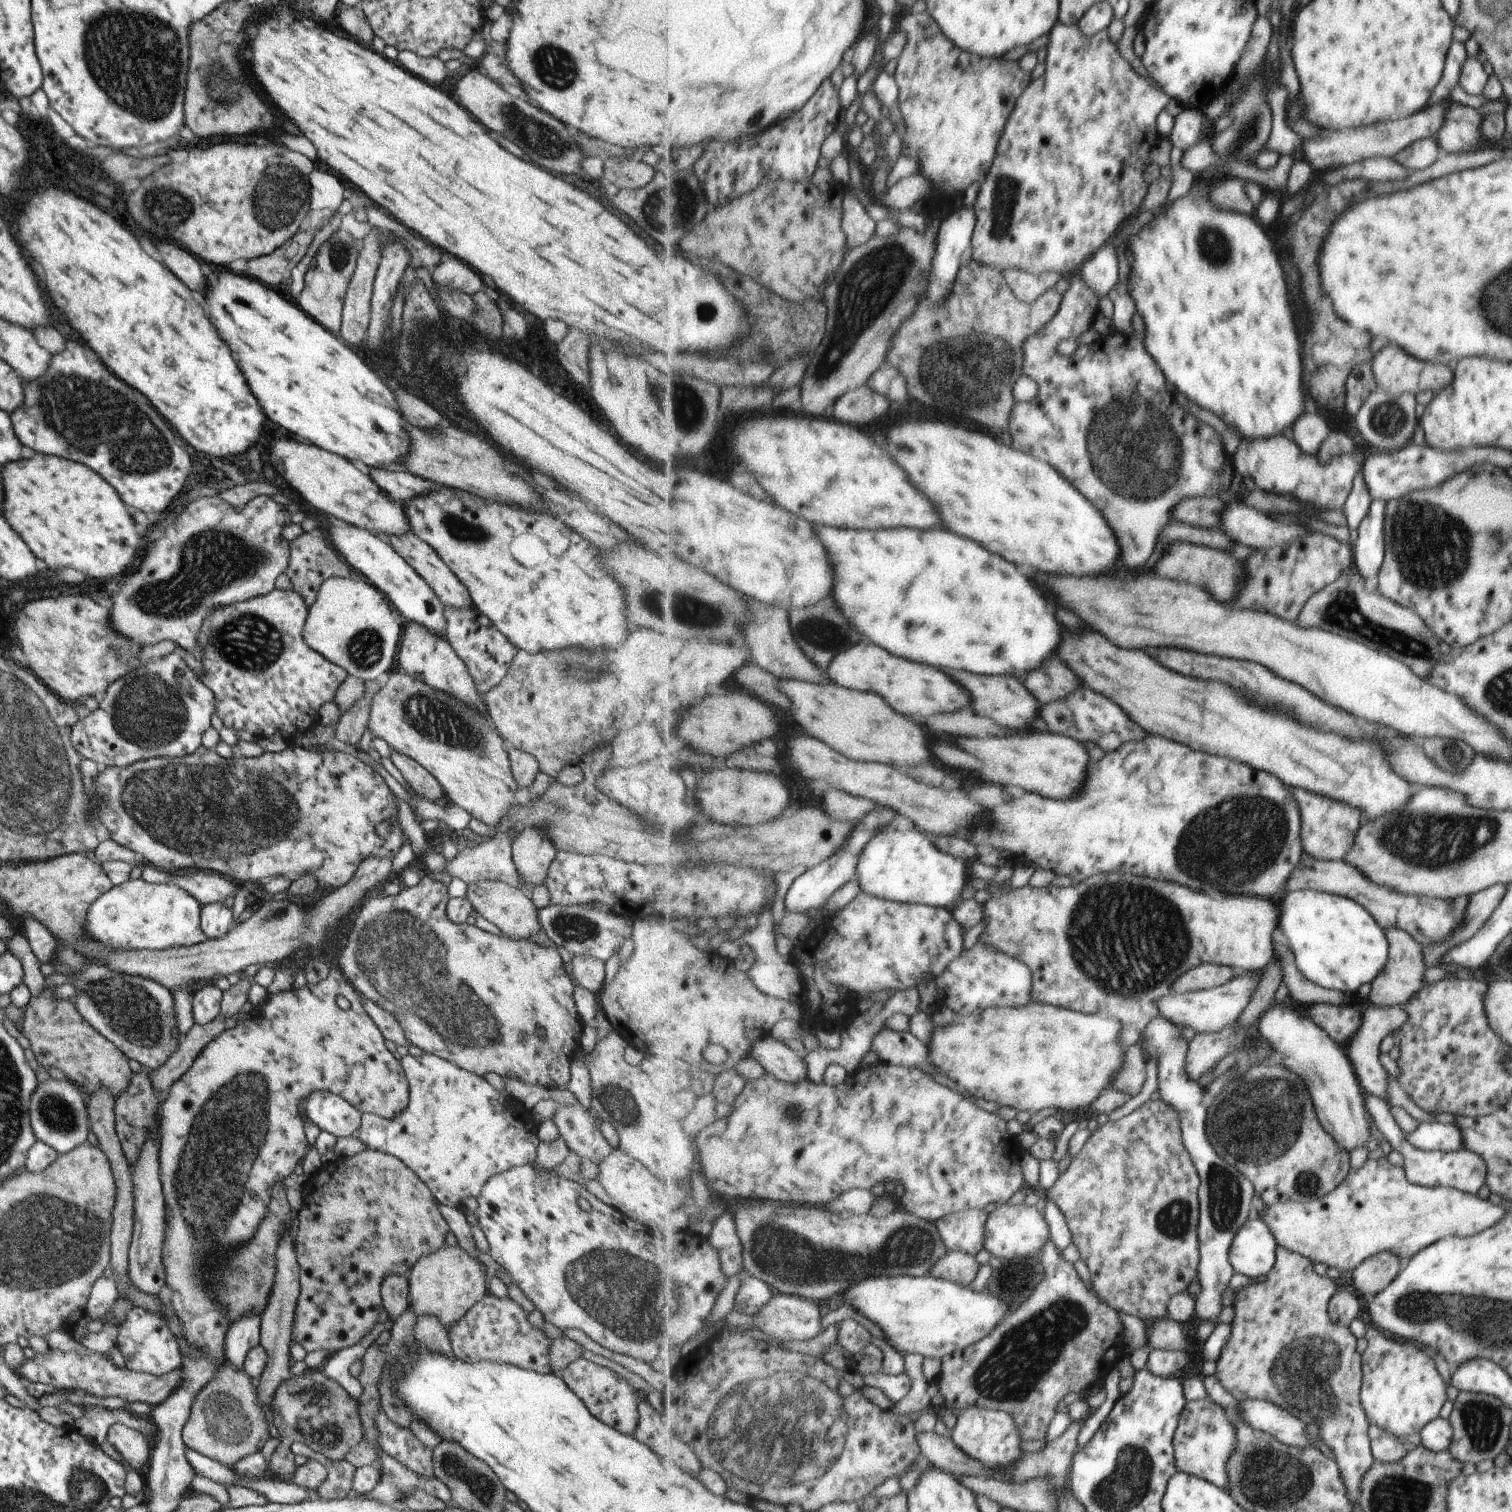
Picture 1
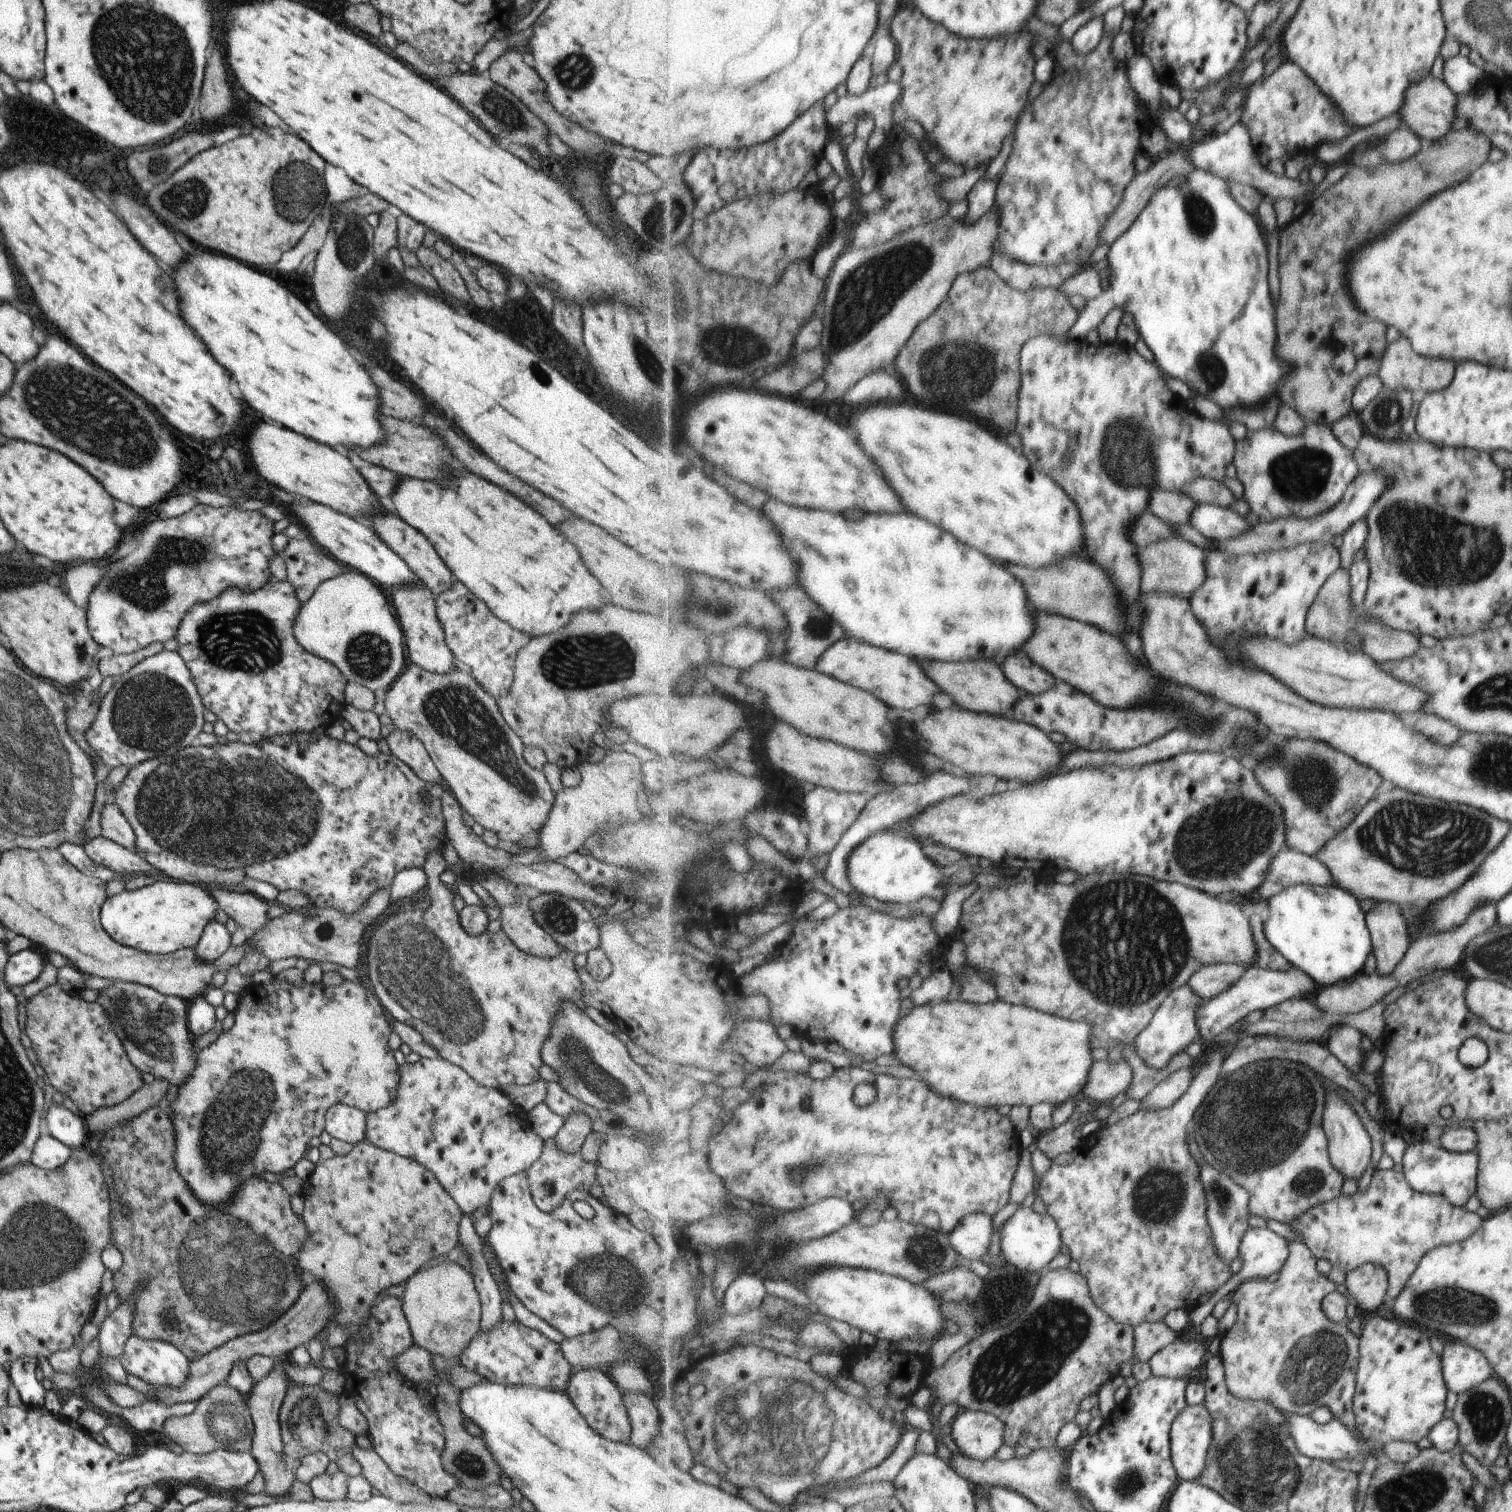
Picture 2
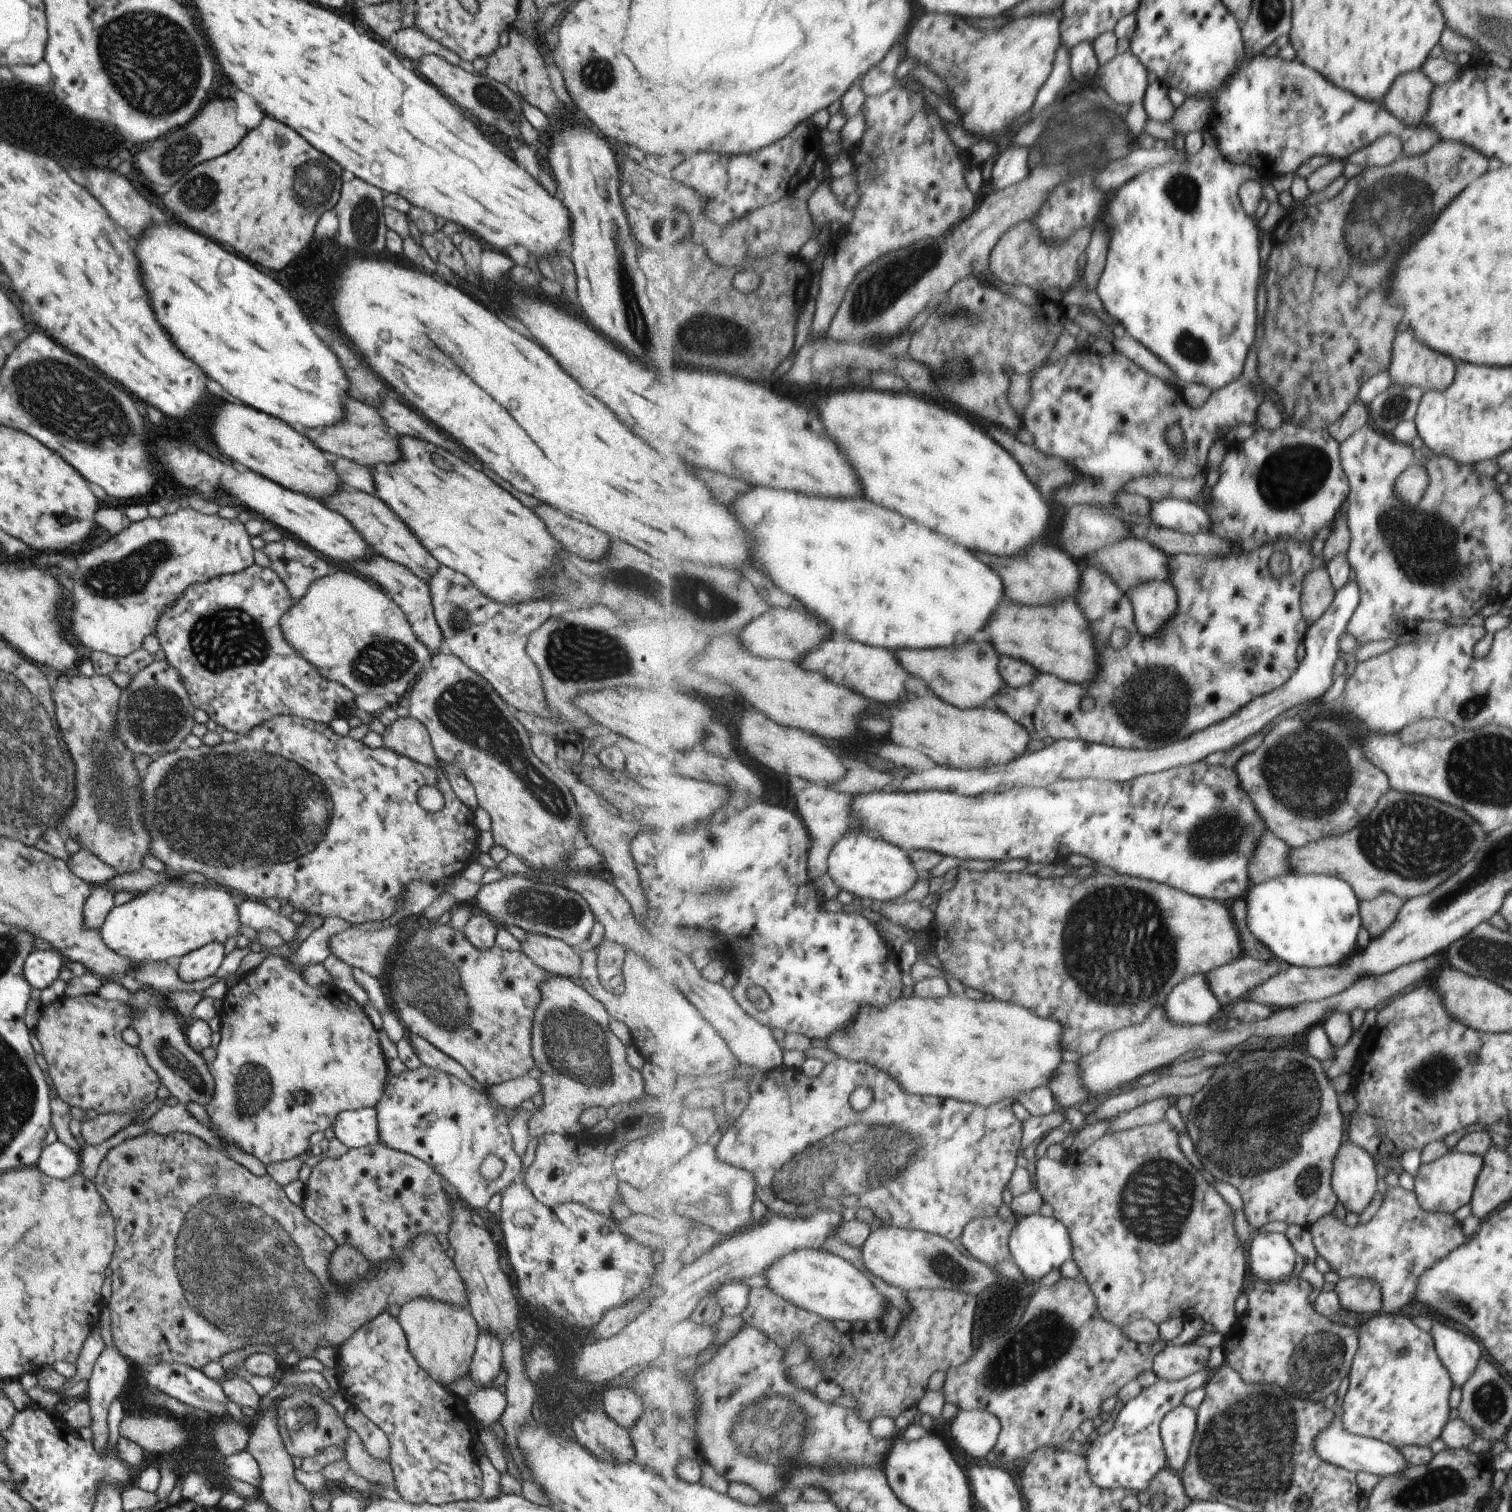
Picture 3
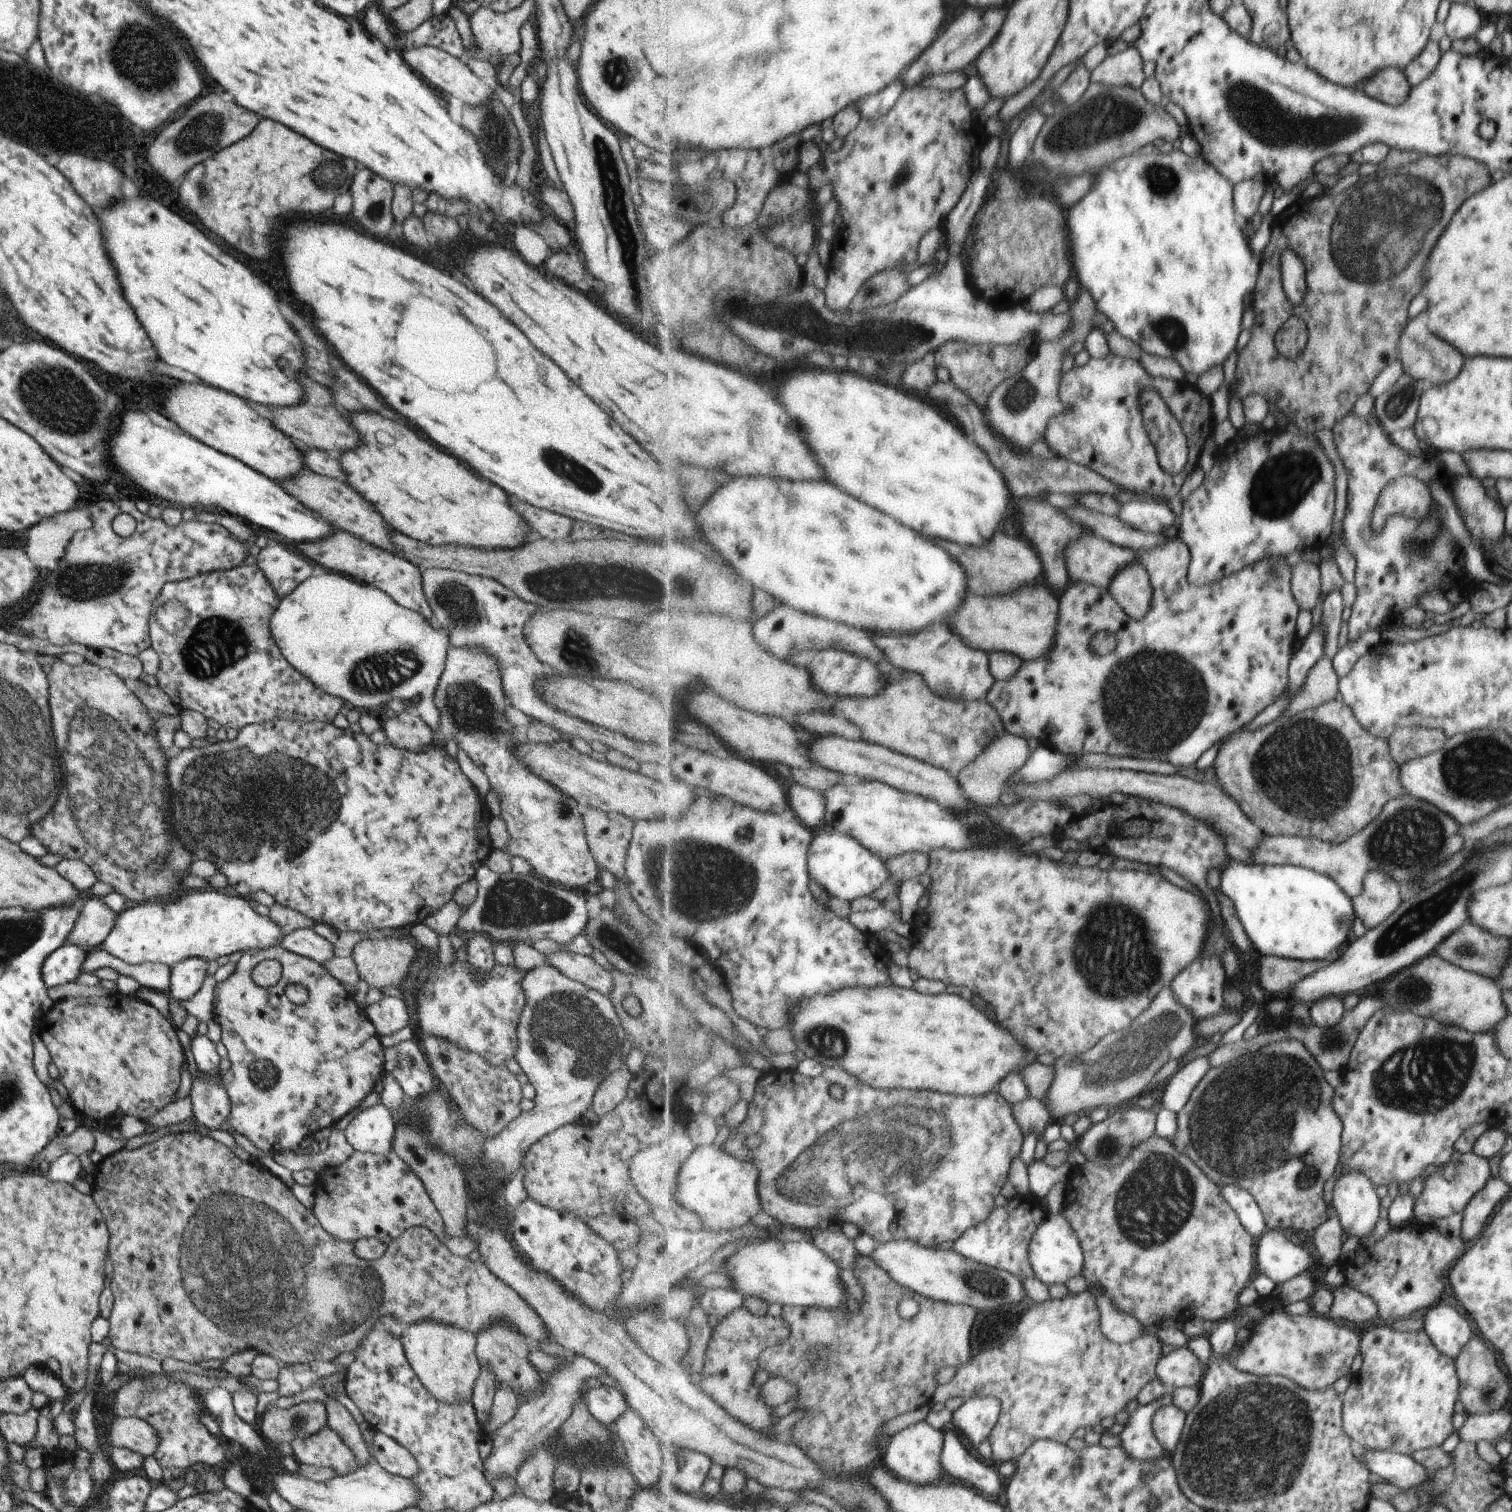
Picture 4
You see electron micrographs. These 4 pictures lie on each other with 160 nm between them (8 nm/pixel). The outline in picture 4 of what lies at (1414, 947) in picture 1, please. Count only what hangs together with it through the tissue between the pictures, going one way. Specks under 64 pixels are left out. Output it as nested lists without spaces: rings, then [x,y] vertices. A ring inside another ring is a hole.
[[[1380,870],[1364,876],[1364,890],[1355,897],[1356,916],[1367,930],[1380,926],[1402,904],[1399,884]]]

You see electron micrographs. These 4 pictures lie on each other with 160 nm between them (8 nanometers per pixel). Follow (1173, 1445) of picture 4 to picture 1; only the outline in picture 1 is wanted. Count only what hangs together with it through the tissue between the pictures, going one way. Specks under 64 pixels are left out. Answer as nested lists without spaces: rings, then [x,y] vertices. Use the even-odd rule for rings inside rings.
[[[1212,1398],[1189,1402],[1175,1436],[1175,1453],[1179,1470],[1212,1481],[1220,1485],[1220,1488],[1226,1489],[1230,1486],[1228,1460],[1234,1455],[1236,1442],[1238,1442],[1236,1428],[1222,1405]]]

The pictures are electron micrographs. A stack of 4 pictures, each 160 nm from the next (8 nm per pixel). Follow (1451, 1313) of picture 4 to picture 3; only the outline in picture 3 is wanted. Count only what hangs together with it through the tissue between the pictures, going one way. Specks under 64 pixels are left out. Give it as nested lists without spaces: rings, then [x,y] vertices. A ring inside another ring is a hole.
[[[1435,1320],[1431,1331],[1445,1367],[1448,1368],[1457,1386],[1462,1386],[1484,1354],[1481,1344],[1472,1336],[1464,1334],[1462,1330],[1456,1330]]]

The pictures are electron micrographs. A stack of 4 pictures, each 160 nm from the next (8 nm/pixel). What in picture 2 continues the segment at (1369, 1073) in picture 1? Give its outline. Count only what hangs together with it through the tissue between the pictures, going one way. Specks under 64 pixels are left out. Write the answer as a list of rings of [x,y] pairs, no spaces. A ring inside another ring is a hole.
[[[1338,1025],[1331,1031],[1328,1048],[1330,1052],[1350,1071],[1360,1071],[1363,1051],[1360,1047],[1362,1033],[1354,1027]]]

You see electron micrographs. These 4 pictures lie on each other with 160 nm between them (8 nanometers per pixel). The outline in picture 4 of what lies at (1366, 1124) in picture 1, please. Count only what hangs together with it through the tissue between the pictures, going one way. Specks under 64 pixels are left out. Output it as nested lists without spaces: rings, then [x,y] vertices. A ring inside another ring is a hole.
[[[1362,1170],[1340,1173],[1330,1188],[1330,1195],[1343,1234],[1359,1239],[1372,1234],[1380,1214],[1380,1198],[1376,1196],[1374,1182],[1370,1177]]]

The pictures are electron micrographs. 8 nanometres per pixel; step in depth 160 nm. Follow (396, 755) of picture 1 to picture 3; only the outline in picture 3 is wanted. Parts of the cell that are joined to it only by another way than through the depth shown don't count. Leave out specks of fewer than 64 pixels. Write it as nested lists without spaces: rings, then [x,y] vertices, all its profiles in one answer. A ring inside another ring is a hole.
[[[398,717],[385,727],[383,746],[426,766],[441,765],[431,743],[425,724],[414,717]]]

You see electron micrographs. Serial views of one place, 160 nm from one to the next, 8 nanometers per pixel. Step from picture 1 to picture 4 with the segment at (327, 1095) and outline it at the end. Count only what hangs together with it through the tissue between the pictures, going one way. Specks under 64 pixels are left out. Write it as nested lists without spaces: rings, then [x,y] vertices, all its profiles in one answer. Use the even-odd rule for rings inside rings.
[[[376,1104],[358,1113],[344,1134],[355,1151],[384,1156],[393,1149],[395,1131],[395,1119],[391,1111],[382,1104]]]

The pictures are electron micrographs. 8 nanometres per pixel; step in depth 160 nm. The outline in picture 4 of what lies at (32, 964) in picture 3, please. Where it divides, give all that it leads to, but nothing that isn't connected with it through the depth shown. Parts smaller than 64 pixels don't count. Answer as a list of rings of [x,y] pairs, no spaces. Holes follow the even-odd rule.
[[[63,945],[56,948],[42,964],[42,980],[46,987],[62,986],[73,982],[82,973],[82,964],[88,951],[78,946]]]

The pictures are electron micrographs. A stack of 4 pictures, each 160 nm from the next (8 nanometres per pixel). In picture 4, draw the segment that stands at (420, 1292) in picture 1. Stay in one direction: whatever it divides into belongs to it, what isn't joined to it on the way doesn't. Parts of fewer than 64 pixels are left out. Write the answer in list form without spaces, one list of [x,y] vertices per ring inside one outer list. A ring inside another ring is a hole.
[[[420,1320],[402,1331],[400,1337],[405,1356],[422,1385],[438,1402],[456,1404],[470,1402],[476,1380],[480,1377],[481,1365],[476,1355],[477,1338],[472,1332],[454,1328],[450,1324]]]

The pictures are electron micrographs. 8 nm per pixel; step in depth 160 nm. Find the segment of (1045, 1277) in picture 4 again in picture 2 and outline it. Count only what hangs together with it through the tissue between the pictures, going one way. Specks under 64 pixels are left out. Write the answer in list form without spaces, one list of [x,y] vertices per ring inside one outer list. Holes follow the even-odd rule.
[[[1020,1206],[1006,1222],[1001,1232],[1002,1252],[1007,1260],[1022,1270],[1045,1273],[1048,1264],[1062,1252],[1062,1230],[1060,1223],[1050,1213],[1039,1214],[1032,1207]]]

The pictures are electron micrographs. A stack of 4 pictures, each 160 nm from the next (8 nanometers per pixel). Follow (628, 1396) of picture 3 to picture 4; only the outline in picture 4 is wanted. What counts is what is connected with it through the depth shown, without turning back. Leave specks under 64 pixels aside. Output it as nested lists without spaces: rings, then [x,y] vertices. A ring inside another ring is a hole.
[[[596,1386],[586,1390],[583,1402],[590,1415],[606,1426],[614,1426],[616,1420],[628,1410],[628,1400],[618,1388]]]

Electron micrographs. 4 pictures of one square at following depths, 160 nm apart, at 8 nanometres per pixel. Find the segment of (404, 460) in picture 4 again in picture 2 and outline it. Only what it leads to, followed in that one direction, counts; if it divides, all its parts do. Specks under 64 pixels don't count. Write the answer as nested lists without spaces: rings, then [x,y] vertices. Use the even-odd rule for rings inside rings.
[[[456,470],[452,482],[448,480],[448,484],[436,484],[436,482],[402,477],[391,492],[388,504],[406,524],[419,530],[432,543],[440,558],[452,571],[454,578],[463,582],[472,594],[475,594],[481,601],[484,601],[499,619],[509,622],[515,629],[530,633],[531,638],[554,632],[560,626],[566,626],[568,620],[570,620],[570,616],[572,616],[572,612],[578,612],[578,610],[584,610],[584,608],[597,610],[597,608],[604,605],[604,600],[599,592],[601,582],[595,576],[592,576],[592,573],[586,568],[584,561],[580,558],[578,550],[558,532],[558,528],[554,528],[548,520],[544,520],[544,516],[540,516],[538,512],[534,512],[530,506],[526,506],[522,500],[518,500],[510,492],[506,492],[506,490],[502,490],[502,488],[498,488],[498,486],[494,486],[494,484],[490,484],[490,482],[474,476],[474,474],[470,474],[466,470]]]

